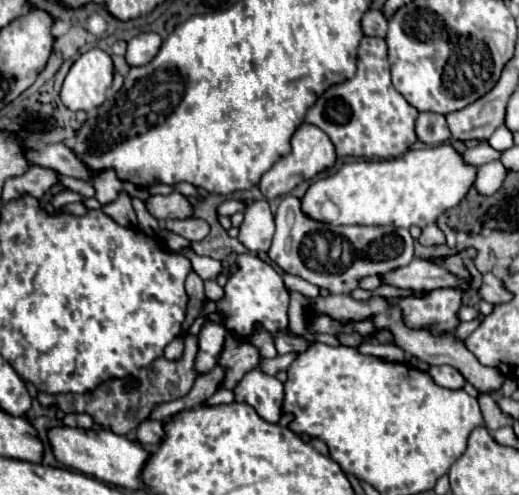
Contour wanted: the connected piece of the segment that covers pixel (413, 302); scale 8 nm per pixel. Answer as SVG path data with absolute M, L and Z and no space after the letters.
M437 289L437 293L427 293L421 299L403 297L389 301L401 307L409 327L429 327L433 333L447 333L459 325L457 311L461 307L461 295L457 289Z

